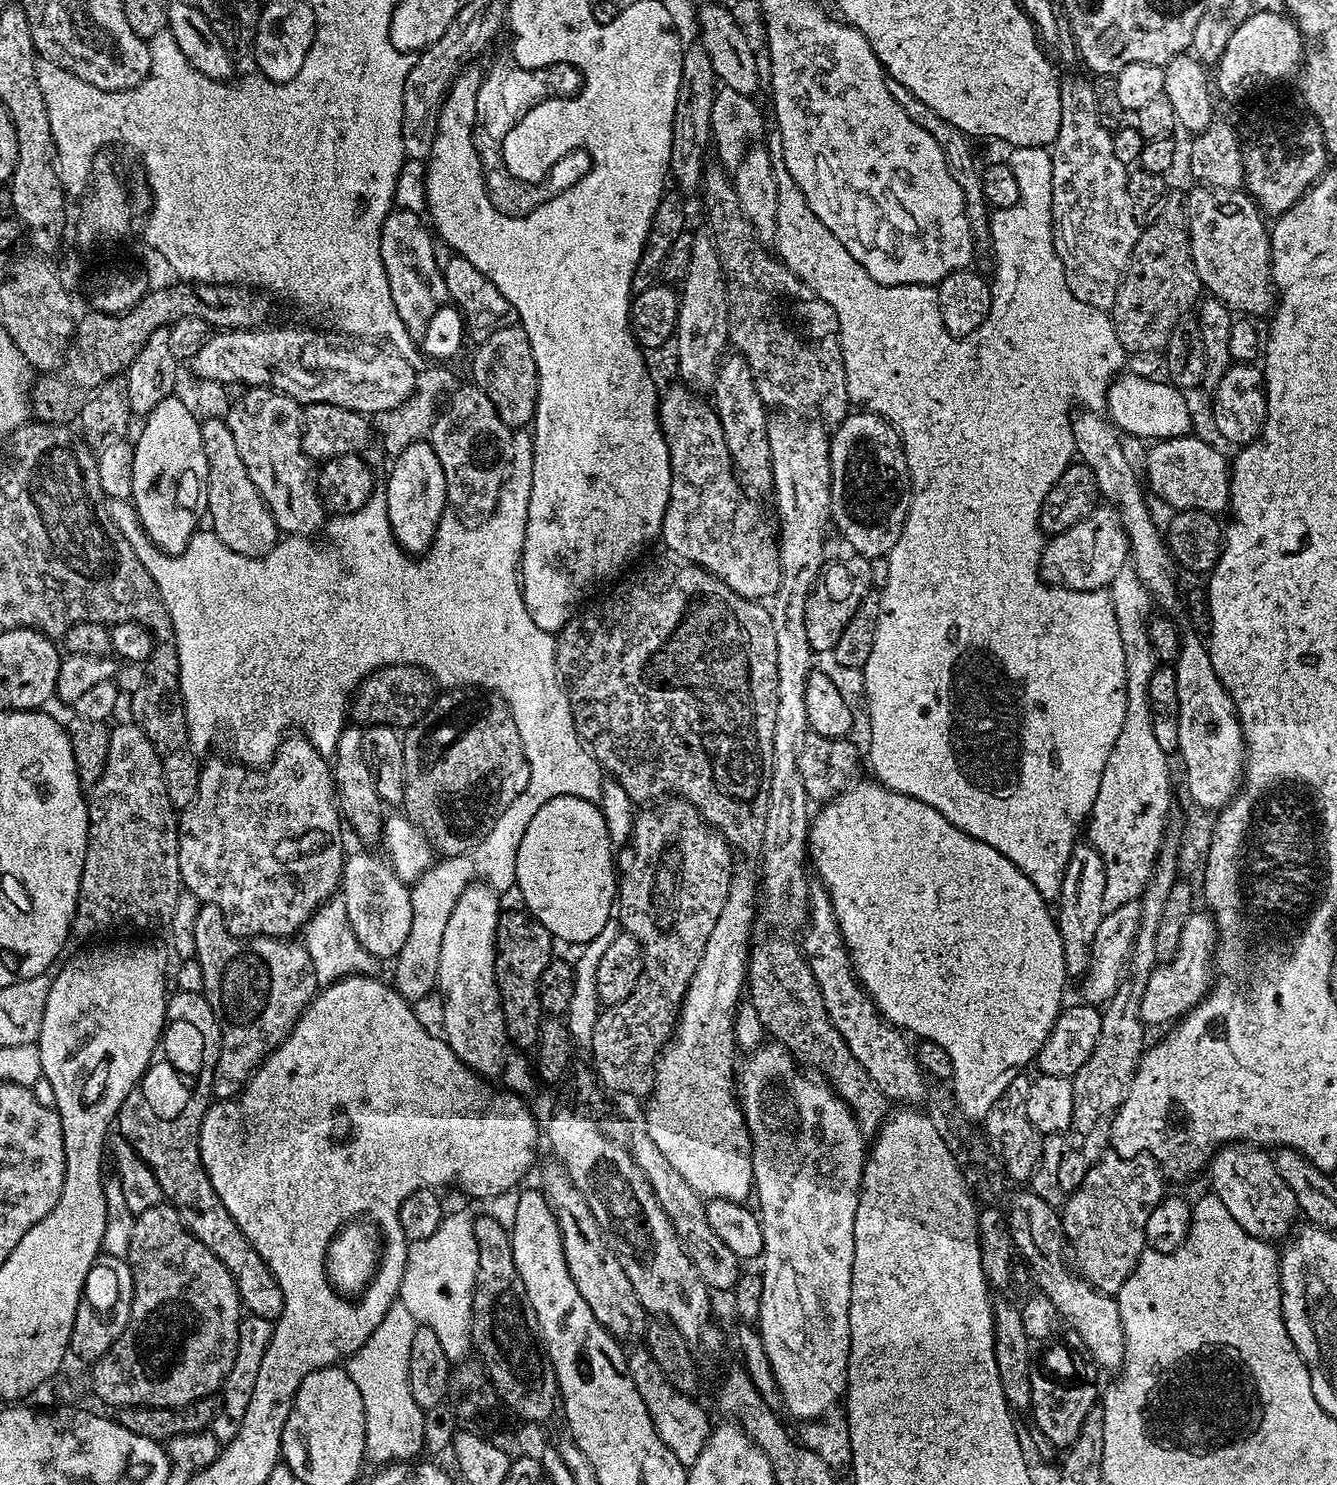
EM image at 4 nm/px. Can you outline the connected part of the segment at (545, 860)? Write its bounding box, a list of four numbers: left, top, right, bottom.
[515,796,618,946]

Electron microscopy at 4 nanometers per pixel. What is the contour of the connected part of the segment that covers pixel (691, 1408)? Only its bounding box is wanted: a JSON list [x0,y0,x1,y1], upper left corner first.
[627,1346,714,1466]

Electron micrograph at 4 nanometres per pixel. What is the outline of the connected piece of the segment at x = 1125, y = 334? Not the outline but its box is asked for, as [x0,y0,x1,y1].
[1110,195,1202,353]

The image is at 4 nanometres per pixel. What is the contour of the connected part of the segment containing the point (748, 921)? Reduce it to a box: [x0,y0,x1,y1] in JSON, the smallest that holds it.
[642,870,758,1202]

